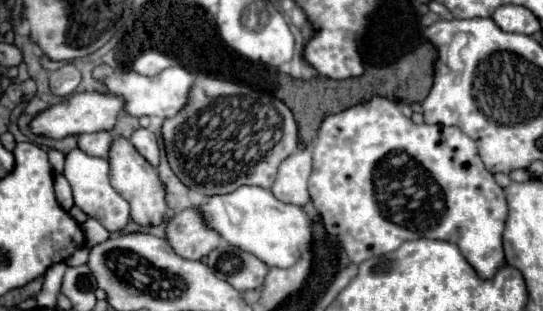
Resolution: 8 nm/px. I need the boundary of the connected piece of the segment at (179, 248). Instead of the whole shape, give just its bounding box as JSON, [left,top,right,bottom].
[166,208,220,260]

